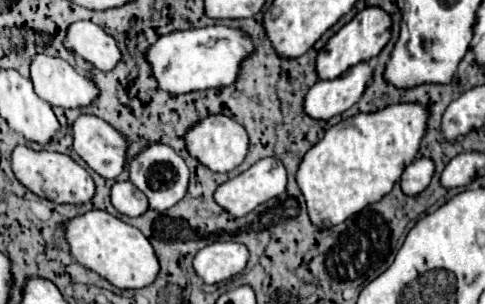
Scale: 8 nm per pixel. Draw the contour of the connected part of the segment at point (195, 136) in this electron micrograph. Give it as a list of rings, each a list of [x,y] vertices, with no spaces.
[[[210,114],[204,120],[198,120],[192,128],[186,130],[184,142],[188,154],[206,168],[210,168],[212,172],[230,172],[238,168],[248,152],[248,134],[244,126],[240,126],[226,114]]]

